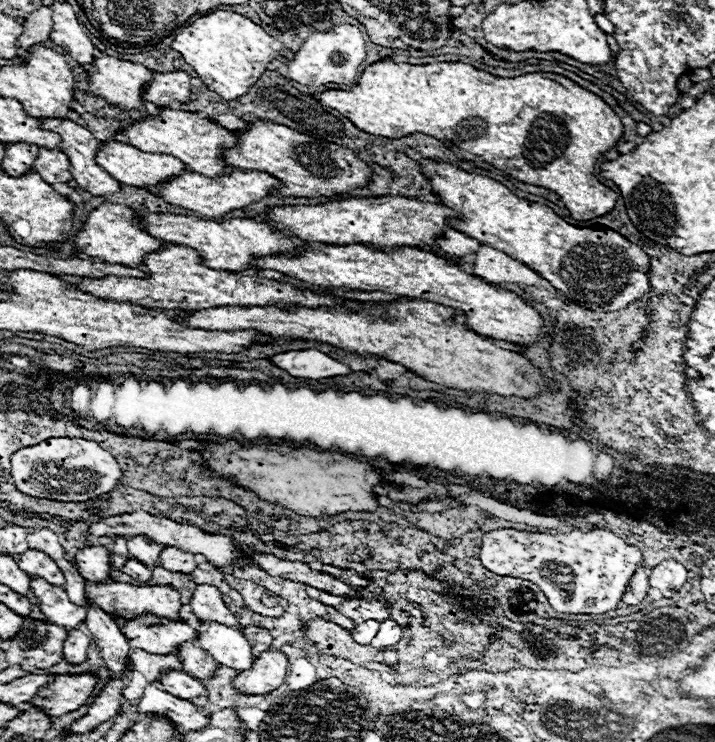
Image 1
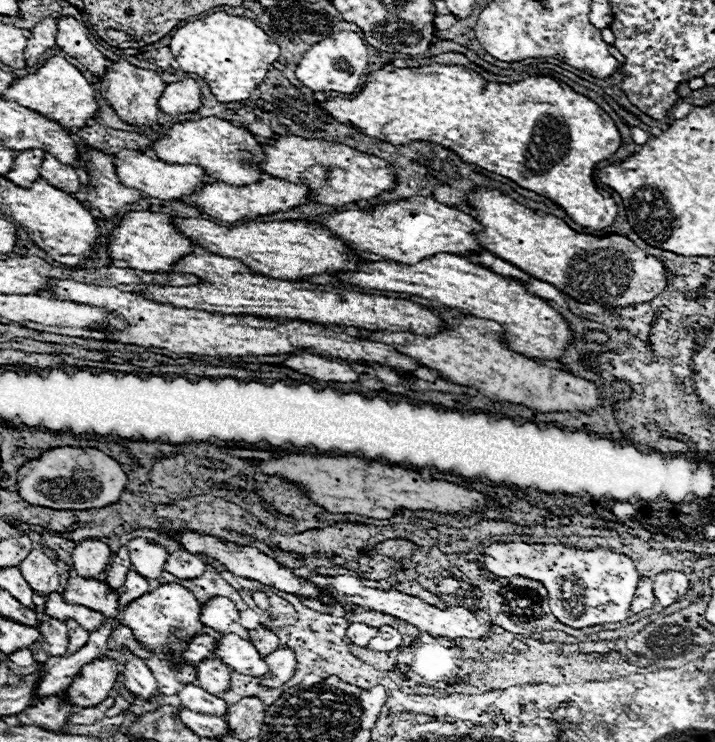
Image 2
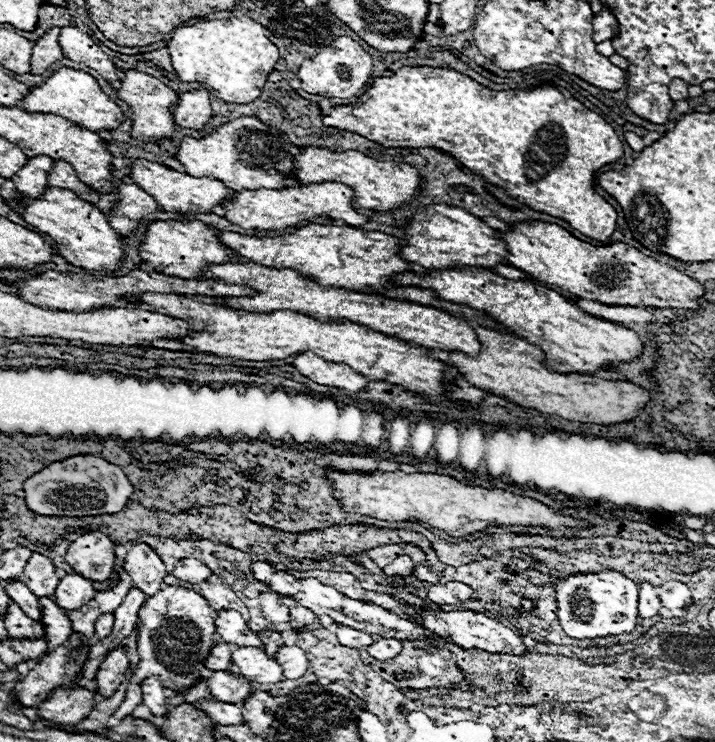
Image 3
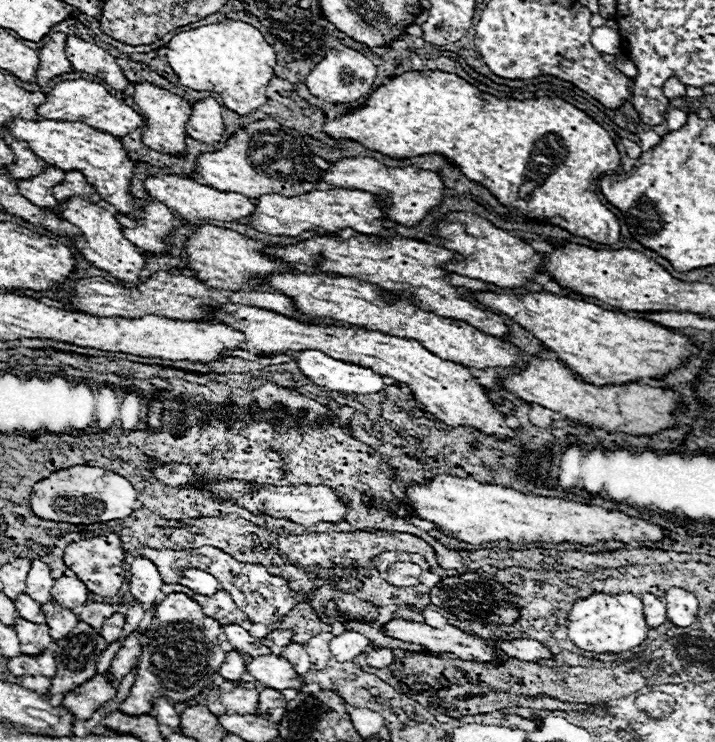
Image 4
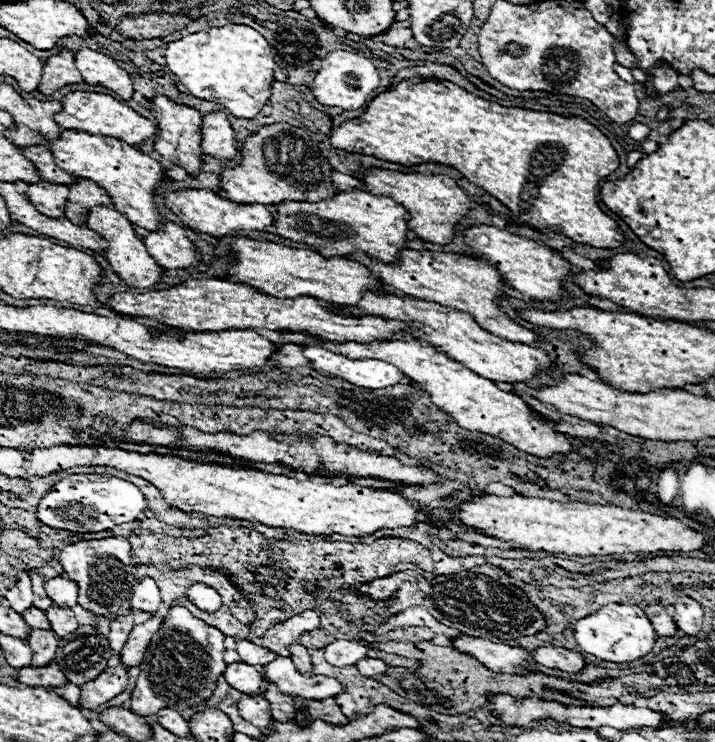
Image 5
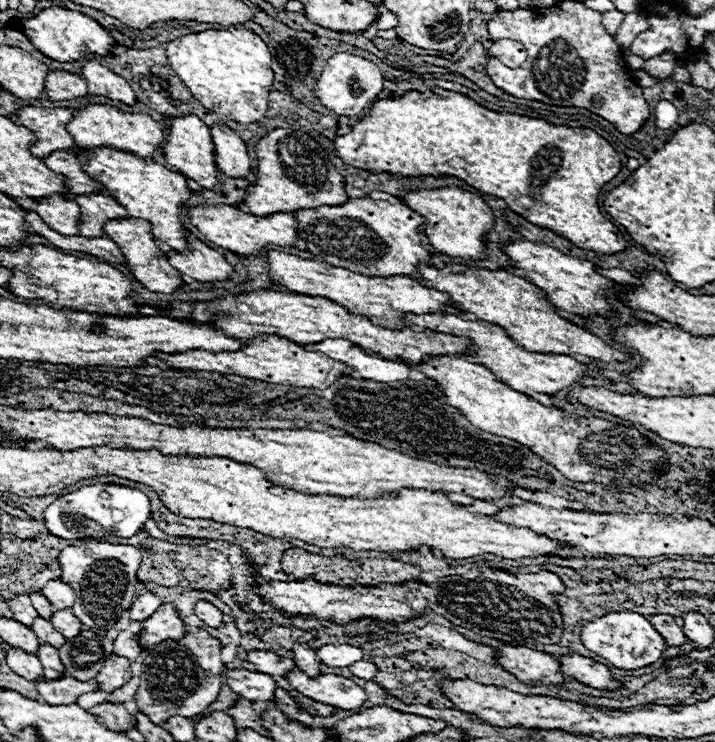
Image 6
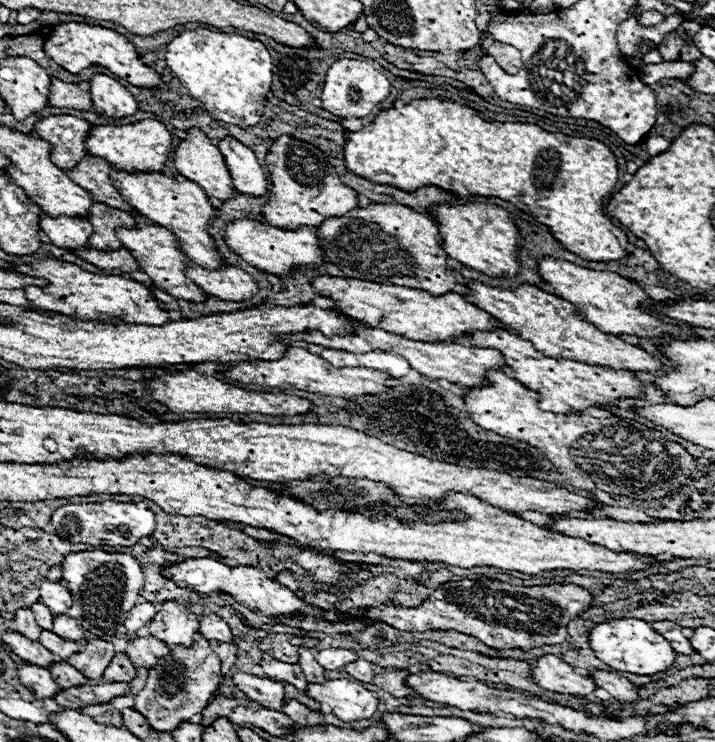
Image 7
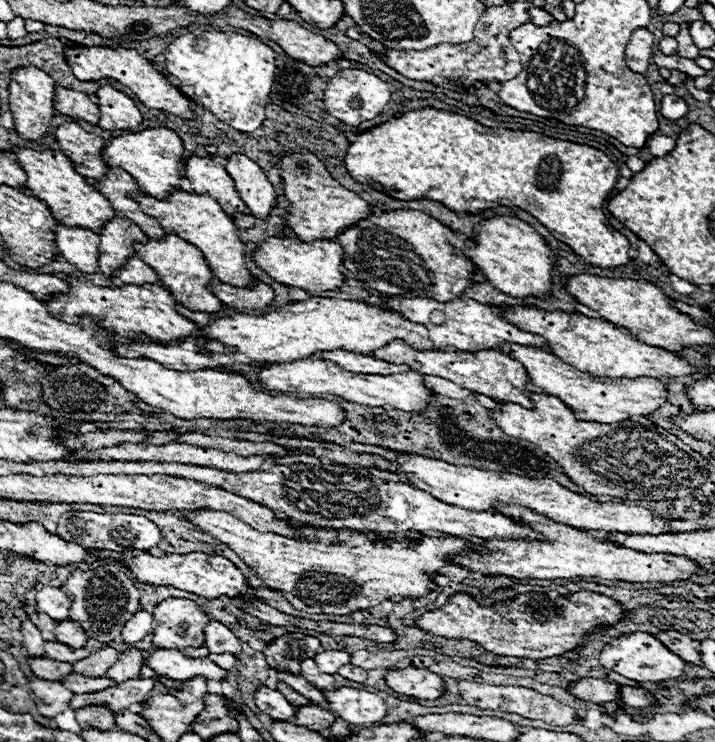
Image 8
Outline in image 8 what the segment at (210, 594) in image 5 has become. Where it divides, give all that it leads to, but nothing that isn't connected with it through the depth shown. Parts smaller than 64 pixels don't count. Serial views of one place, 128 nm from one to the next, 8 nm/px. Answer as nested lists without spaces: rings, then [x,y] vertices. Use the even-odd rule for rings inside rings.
[[[210,620],[208,626],[204,628],[204,642],[210,650],[210,654],[234,654],[238,656],[240,652],[240,640],[234,636],[234,632],[224,626],[218,620]]]

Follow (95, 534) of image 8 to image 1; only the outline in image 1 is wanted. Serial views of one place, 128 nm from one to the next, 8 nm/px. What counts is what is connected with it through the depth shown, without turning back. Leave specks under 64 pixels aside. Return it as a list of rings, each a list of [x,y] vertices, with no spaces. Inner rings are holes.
[[[66,436],[48,438],[34,446],[16,450],[10,458],[10,474],[20,492],[62,502],[86,502],[94,496],[110,492],[122,478],[118,462],[100,444]]]

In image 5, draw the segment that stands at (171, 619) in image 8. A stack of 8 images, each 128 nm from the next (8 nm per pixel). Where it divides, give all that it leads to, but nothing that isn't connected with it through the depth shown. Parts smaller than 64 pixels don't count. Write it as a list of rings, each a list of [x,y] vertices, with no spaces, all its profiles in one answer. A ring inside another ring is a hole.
[[[152,616],[150,620],[146,620],[144,624],[138,624],[132,628],[126,644],[124,644],[124,650],[120,650],[120,660],[122,664],[126,664],[126,668],[132,668],[132,666],[138,666],[142,662],[142,656],[146,652],[146,646],[152,638],[152,634],[160,628],[162,624],[162,616]]]

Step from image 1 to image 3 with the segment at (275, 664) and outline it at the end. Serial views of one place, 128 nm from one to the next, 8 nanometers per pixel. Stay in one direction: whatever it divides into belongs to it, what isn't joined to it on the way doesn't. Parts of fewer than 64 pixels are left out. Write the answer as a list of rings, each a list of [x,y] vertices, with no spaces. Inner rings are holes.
[[[282,646],[276,654],[274,660],[282,666],[284,678],[300,678],[308,670],[308,660],[304,652],[298,646]]]

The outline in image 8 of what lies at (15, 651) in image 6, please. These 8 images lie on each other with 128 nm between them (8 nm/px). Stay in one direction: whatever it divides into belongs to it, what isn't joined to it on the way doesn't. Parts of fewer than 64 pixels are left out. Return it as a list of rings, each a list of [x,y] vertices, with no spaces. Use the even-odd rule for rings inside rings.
[[[38,676],[30,678],[30,688],[34,692],[40,714],[46,718],[54,718],[56,714],[64,712],[68,708],[68,700],[72,698],[72,692],[64,688],[60,682],[44,680]]]

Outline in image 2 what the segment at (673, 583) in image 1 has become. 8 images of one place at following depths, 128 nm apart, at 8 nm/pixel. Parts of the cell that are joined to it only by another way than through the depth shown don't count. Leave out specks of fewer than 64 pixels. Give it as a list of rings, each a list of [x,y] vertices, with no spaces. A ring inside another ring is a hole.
[[[666,570],[660,572],[654,578],[654,596],[662,606],[670,606],[674,604],[680,596],[684,596],[688,592],[690,584],[684,572],[678,570]]]

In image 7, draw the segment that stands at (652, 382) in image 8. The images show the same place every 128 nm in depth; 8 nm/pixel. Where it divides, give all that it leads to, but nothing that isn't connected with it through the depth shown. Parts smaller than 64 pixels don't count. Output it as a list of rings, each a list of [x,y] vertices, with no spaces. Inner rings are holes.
[[[476,330],[464,336],[468,344],[480,344],[480,346],[490,346],[496,348],[512,372],[512,378],[524,384],[528,390],[536,392],[540,398],[540,408],[542,410],[552,410],[552,412],[562,412],[570,414],[574,410],[584,410],[584,408],[594,408],[594,406],[604,406],[606,402],[618,400],[618,398],[628,398],[628,396],[640,396],[642,388],[640,382],[626,370],[614,370],[614,368],[604,368],[604,366],[590,366],[584,362],[576,360],[566,360],[566,358],[548,358],[540,354],[528,340],[522,340],[516,334],[510,334],[508,330]]]

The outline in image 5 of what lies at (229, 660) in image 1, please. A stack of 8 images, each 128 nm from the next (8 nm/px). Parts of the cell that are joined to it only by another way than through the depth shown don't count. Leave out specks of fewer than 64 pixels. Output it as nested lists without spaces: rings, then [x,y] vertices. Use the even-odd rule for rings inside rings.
[[[278,656],[266,666],[260,666],[262,676],[276,684],[280,692],[288,692],[288,696],[304,696],[304,698],[314,698],[314,700],[324,700],[332,698],[336,692],[344,690],[336,680],[326,678],[326,676],[306,676],[300,674],[290,658]]]

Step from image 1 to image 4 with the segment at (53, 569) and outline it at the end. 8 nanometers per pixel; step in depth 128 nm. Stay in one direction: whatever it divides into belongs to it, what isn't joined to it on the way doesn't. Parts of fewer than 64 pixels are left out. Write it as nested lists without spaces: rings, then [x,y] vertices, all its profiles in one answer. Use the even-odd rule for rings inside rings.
[[[32,560],[32,568],[28,572],[28,580],[26,580],[26,592],[28,596],[32,596],[38,604],[46,604],[48,600],[52,600],[52,586],[54,586],[54,578],[50,576],[50,566],[44,564],[42,560]]]

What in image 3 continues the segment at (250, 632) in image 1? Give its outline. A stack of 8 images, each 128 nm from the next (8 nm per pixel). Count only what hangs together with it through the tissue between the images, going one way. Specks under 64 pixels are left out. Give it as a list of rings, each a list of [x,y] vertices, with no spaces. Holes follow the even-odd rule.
[[[261,631],[258,632],[258,636],[260,636],[260,640],[262,640],[262,644],[264,644],[264,652],[268,652],[268,656],[274,656],[276,650],[284,645],[281,634],[276,631]]]

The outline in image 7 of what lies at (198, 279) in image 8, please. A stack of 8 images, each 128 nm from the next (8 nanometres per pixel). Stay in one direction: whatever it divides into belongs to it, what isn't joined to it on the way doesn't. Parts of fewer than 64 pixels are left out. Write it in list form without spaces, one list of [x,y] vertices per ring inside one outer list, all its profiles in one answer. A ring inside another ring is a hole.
[[[150,224],[144,228],[116,228],[116,236],[122,242],[122,246],[128,248],[128,252],[132,252],[132,256],[140,264],[142,272],[150,276],[154,288],[164,290],[164,292],[172,294],[174,298],[182,298],[182,300],[190,300],[190,302],[204,302],[206,294],[184,274],[184,268],[188,266],[186,256],[176,246],[176,238],[172,236],[170,230]]]

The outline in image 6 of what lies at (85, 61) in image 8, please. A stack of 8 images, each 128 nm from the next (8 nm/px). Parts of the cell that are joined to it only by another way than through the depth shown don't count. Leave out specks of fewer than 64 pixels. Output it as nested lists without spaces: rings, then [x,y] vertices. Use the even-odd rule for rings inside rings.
[[[50,6],[44,8],[40,14],[32,16],[32,18],[24,18],[24,20],[12,20],[14,26],[18,26],[20,32],[24,32],[24,36],[28,36],[28,40],[40,50],[44,52],[44,56],[52,58],[52,60],[60,60],[60,62],[72,62],[72,60],[80,60],[88,54],[106,54],[110,52],[110,48],[116,44],[112,40],[112,36],[100,26],[96,24],[96,20],[84,16],[82,12],[74,12],[68,8],[58,8],[58,6]]]

